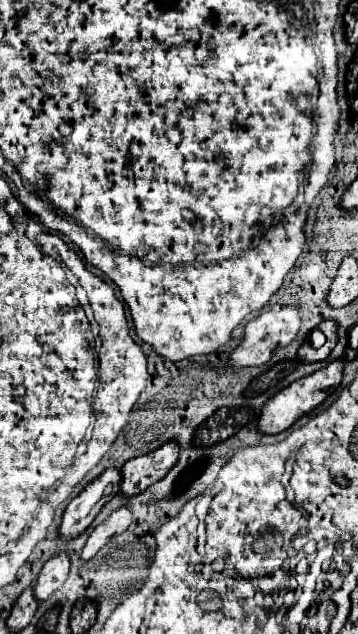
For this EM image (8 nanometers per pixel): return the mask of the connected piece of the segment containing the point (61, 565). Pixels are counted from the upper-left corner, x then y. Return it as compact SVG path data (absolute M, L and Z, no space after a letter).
M58 554L54 558L50 558L44 568L38 574L38 580L34 584L34 596L36 600L48 600L68 578L68 570L70 570L70 560L68 554Z

